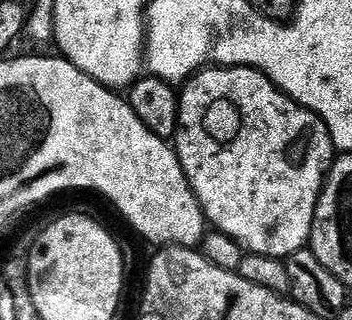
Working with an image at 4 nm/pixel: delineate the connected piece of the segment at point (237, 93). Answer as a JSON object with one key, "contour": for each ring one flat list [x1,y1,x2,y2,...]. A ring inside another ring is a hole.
{"contour":[[227,66,224,68,206,68,193,75,188,82,184,83,179,94,181,100,181,111,179,112,179,124,177,125,177,136,175,139,175,149,177,159,181,161,183,172,189,181,189,187,193,189,193,195,197,197,197,203,205,214,205,221,214,231,230,237,238,243,242,250,250,254,259,256,271,256,287,260,295,252,306,249,309,246,309,237,313,231,313,221,317,218,317,201,321,199,321,188,325,185,325,180,329,169,333,167,335,157,335,147,329,127,318,125,317,115,311,113,307,108,300,106,293,98,288,98,284,92,259,70,253,70,250,66],[318,125,318,130,309,138,309,151,305,154,305,166,296,166,289,159,289,149,308,132,309,126]]}

